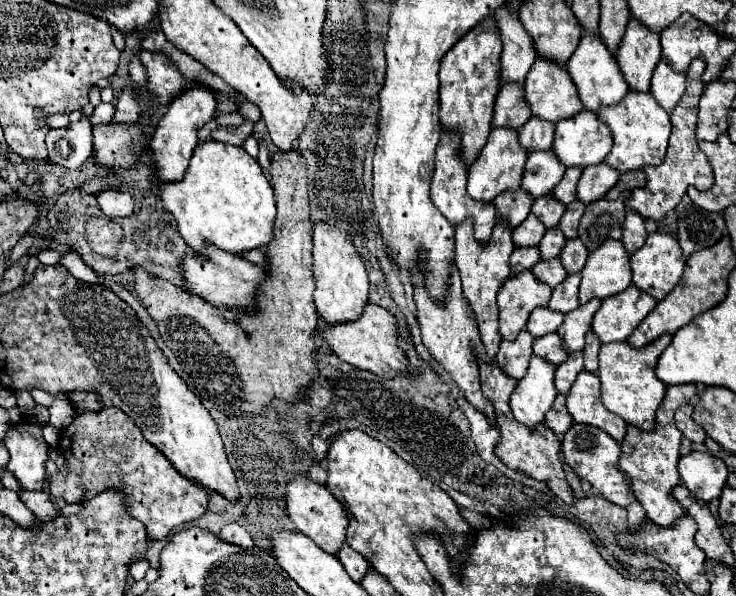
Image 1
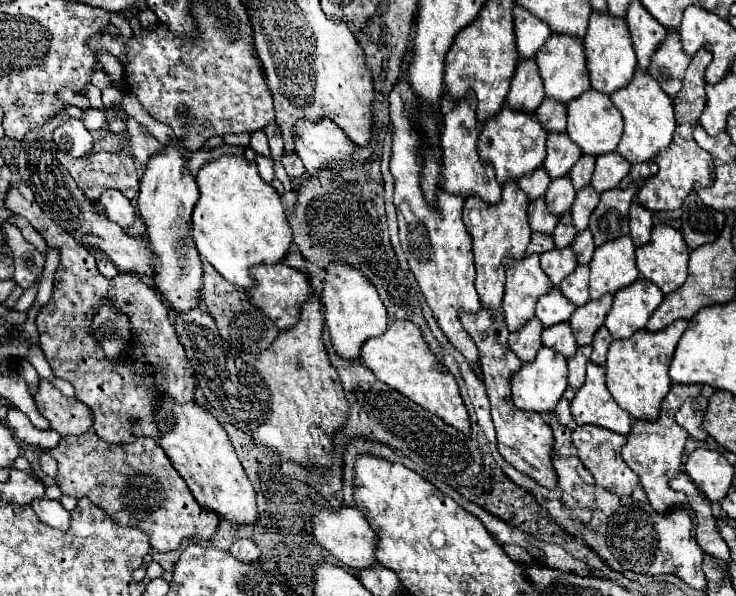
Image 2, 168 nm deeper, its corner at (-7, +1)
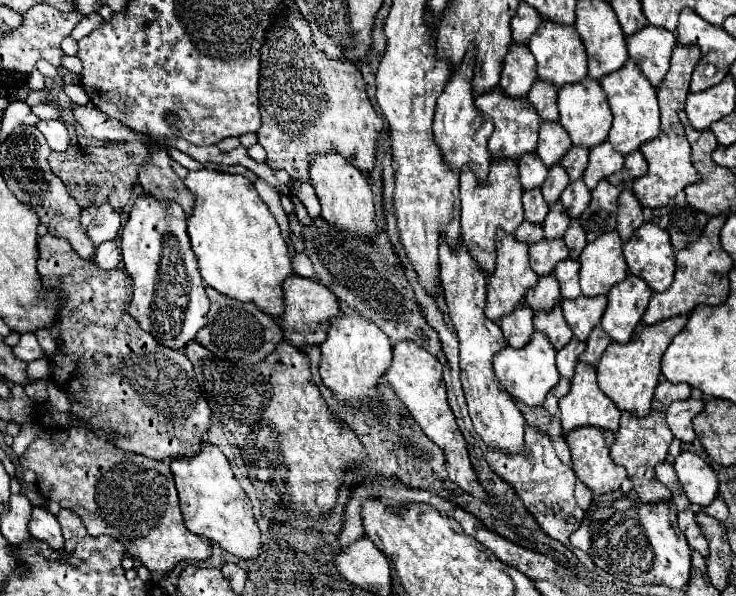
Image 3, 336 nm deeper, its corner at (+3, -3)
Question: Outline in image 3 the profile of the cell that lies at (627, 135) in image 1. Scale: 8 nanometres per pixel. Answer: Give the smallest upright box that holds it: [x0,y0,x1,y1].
[600,59,660,157]

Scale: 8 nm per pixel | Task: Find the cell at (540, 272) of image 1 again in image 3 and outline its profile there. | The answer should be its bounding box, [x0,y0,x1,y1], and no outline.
[530,239,568,275]

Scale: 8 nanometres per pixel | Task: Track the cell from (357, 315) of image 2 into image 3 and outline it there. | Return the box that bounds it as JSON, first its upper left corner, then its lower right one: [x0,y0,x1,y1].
[320,313,392,405]

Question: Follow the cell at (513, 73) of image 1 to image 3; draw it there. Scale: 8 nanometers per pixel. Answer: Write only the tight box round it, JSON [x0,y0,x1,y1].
[510,3,542,45]

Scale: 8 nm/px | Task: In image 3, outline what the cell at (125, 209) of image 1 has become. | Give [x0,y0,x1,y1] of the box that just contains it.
[82,203,120,247]

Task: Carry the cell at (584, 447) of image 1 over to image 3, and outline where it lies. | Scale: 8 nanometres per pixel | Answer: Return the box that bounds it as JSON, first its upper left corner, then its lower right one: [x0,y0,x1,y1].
[566,427,628,495]

